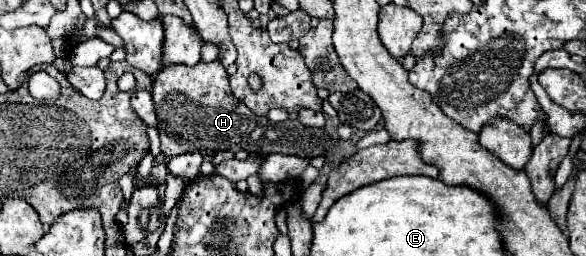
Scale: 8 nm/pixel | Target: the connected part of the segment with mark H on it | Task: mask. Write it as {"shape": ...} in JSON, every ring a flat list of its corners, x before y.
{"shape":[[219,59,211,63,197,63,195,67,185,65,169,65,159,71,157,79,153,81,153,103,157,113,157,129,161,135,161,157,173,157,181,153,199,151,203,155,217,153,217,151,249,151,249,153,289,153,299,155,303,159,325,157,331,159,331,153,337,145,337,133,331,127,325,129,311,129,301,125,299,121,287,119,285,123,271,123,267,117,253,115,229,89,229,75]]}

